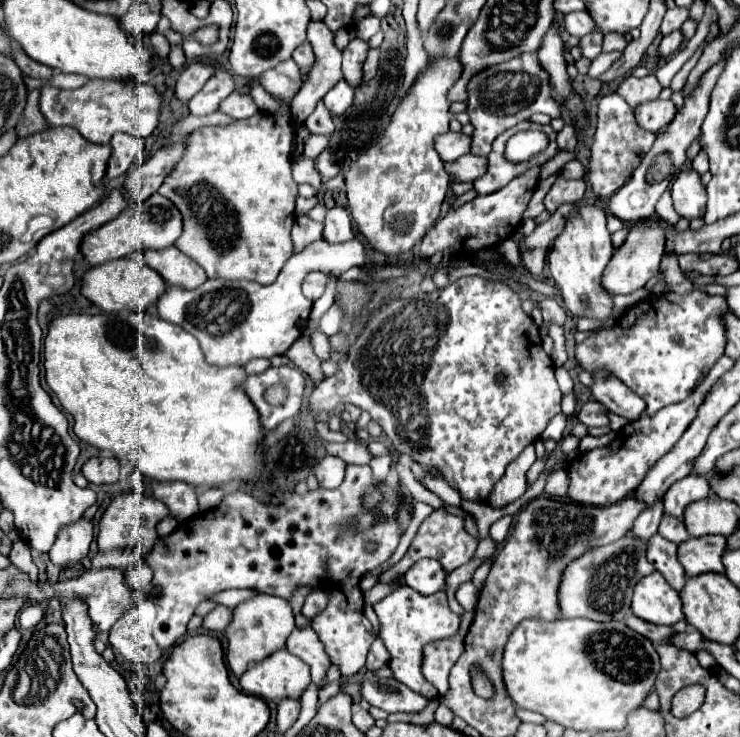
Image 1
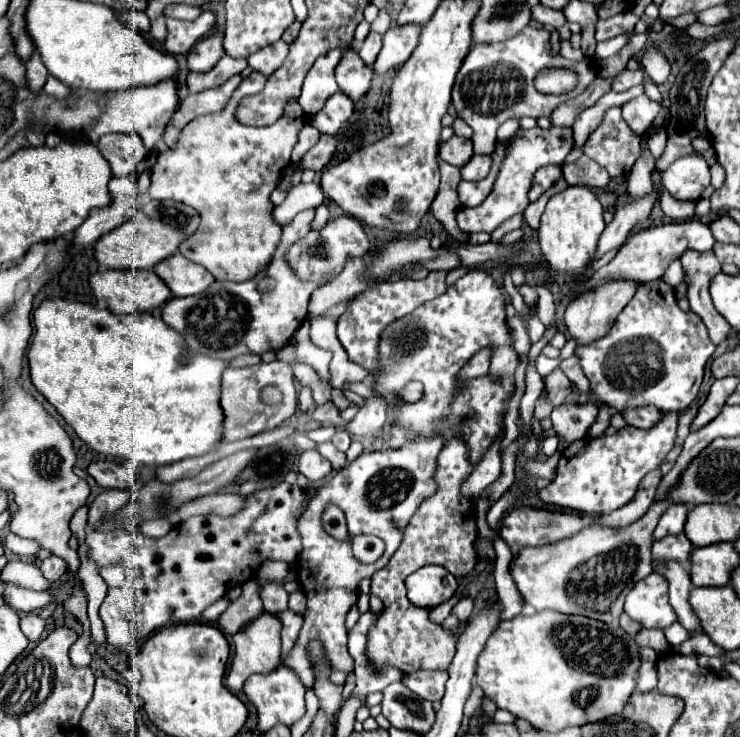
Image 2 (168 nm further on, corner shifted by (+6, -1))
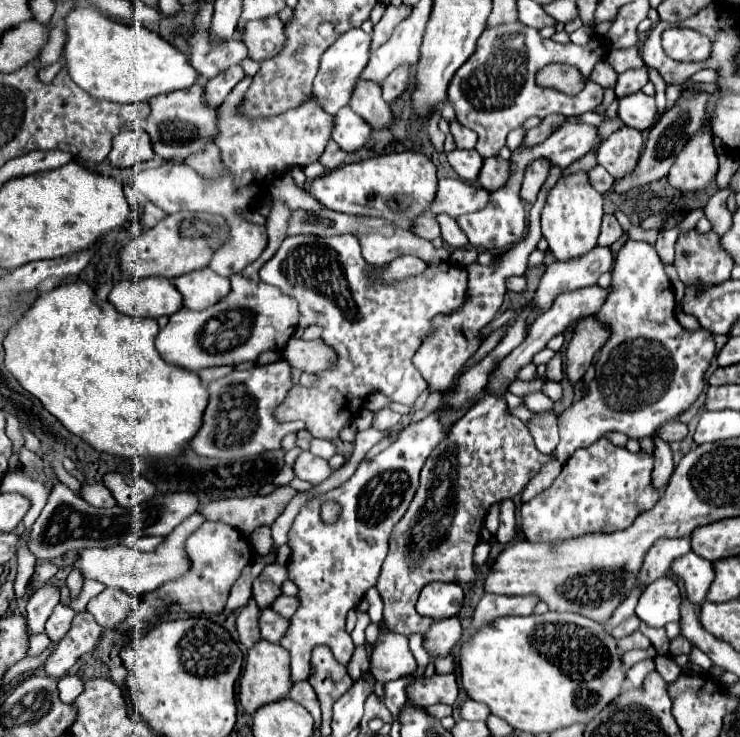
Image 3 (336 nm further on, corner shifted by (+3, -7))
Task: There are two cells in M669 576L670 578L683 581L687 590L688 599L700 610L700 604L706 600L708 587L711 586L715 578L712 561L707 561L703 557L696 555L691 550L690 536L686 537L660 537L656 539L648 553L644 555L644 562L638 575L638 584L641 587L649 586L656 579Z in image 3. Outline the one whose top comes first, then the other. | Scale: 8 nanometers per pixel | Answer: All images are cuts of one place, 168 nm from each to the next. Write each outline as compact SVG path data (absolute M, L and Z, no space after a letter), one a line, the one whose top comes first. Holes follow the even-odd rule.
M690 536L656 539L648 553L644 555L638 584L646 587L656 579L665 577L672 561L686 555L689 551L691 551Z
M689 551L686 555L672 561L666 576L683 581L688 599L700 610L700 604L706 600L708 587L715 578L712 561Z

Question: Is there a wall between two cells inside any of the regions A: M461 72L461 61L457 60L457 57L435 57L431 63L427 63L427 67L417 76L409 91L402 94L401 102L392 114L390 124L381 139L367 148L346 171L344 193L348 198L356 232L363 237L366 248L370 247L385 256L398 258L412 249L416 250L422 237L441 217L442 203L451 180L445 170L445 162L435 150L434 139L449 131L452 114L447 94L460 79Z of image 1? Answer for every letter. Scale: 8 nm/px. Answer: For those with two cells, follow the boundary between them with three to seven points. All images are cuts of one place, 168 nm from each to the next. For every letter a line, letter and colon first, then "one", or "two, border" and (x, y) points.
A: one

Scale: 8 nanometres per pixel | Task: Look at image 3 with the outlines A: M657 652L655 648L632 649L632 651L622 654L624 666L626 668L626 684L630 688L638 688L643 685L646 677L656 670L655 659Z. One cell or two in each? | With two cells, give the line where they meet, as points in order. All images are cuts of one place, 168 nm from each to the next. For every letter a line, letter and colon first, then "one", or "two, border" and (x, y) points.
A: two, border (653, 660), (641, 660), (626, 670)

